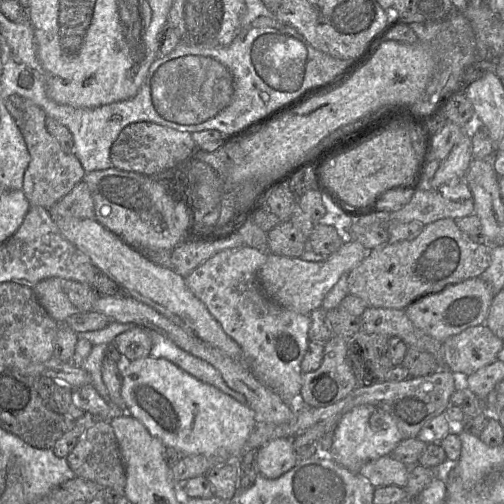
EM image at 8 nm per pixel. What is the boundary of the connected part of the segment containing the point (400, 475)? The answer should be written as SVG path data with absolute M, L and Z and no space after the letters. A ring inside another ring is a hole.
M389 455L365 463L358 473L375 488L398 486L404 489L409 472L409 467Z

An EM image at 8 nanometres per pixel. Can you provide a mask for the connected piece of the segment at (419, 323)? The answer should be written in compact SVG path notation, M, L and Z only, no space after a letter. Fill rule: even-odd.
M481 277L447 285L441 292L410 303L404 310L413 325L436 340L443 342L465 329L484 324L494 294Z

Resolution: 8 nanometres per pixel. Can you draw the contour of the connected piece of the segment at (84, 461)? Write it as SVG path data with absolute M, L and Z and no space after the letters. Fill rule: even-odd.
M94 419L88 423L66 460L76 476L92 480L102 487L112 487L119 492L124 492L125 465L115 432L107 419Z

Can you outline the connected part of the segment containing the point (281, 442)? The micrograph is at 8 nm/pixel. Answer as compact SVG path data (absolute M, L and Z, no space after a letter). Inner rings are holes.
M277 438L256 451L258 475L268 479L279 478L298 463L292 440Z

